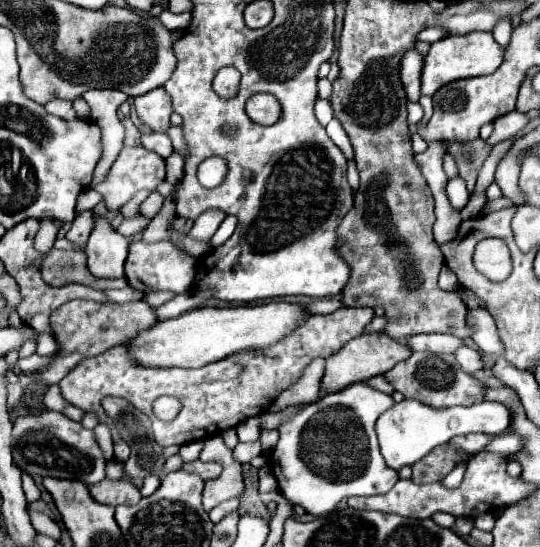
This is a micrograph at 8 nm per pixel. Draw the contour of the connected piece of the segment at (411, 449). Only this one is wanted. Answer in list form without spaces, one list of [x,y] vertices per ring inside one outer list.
[[[402,400],[396,402],[390,410],[386,410],[376,422],[376,434],[382,448],[382,456],[386,464],[394,470],[402,466],[412,466],[420,458],[424,458],[432,448],[446,444],[454,436],[482,432],[482,434],[502,434],[512,420],[512,412],[502,402],[480,402],[474,406],[454,406],[454,408],[430,408],[420,404],[418,400]]]

